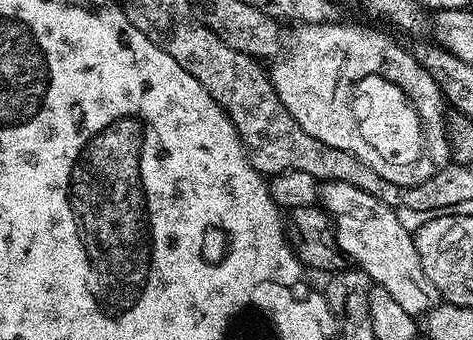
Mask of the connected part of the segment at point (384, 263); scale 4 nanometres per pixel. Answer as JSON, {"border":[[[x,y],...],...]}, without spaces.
{"border":[[[332,179],[320,186],[318,202],[333,220],[337,245],[358,270],[371,278],[374,286],[385,289],[414,317],[422,317],[436,307],[441,299],[439,290],[425,277],[414,234],[399,220],[400,212],[396,208],[377,201],[373,193],[365,193],[365,189],[357,189],[357,185]]]}

